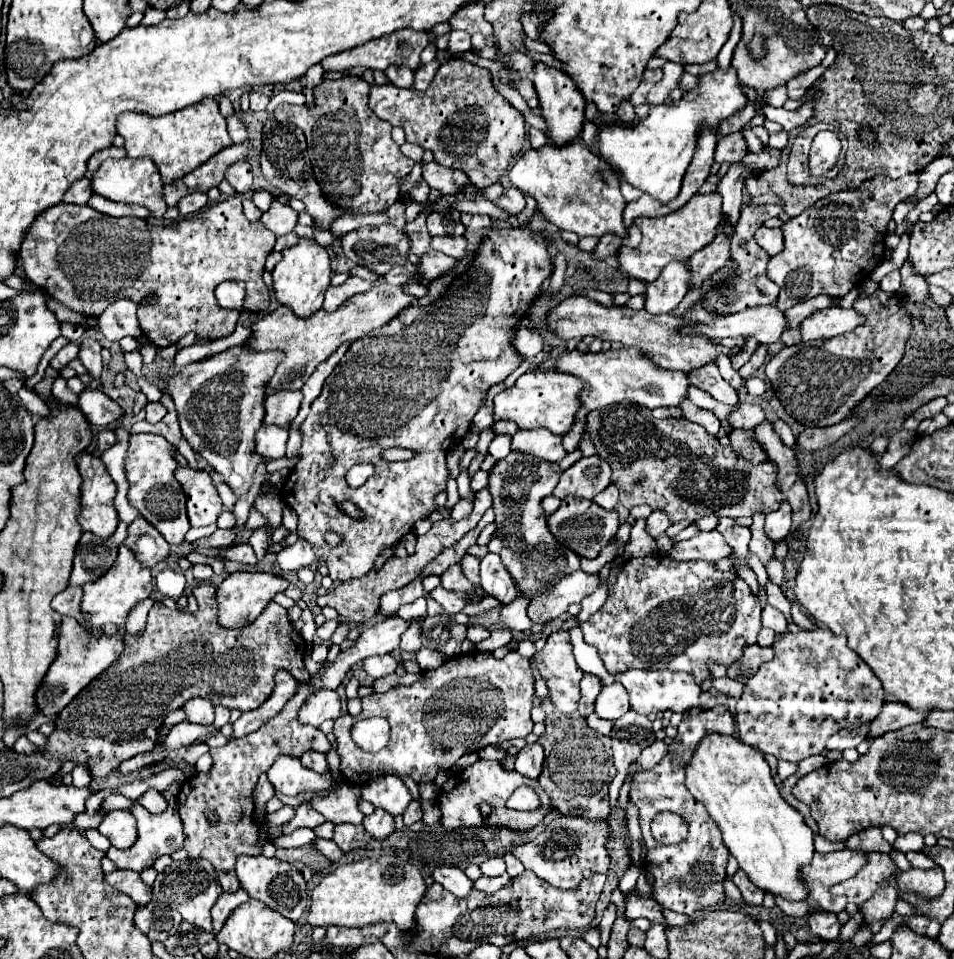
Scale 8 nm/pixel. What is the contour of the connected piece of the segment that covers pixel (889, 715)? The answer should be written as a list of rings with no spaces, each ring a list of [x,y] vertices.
[[[885,703],[885,713],[881,713],[871,725],[869,725],[869,735],[867,739],[875,739],[877,735],[885,735],[887,731],[893,731],[893,729],[901,729],[901,727],[907,727],[907,725],[913,725],[913,723],[921,723],[925,719],[929,711],[915,711],[911,707],[903,707],[899,703]]]

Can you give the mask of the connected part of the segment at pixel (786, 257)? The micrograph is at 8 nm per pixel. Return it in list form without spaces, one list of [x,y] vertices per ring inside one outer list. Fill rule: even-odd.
[[[917,173],[891,179],[885,175],[871,177],[853,191],[839,191],[823,197],[805,215],[793,217],[783,225],[785,249],[769,259],[767,275],[781,287],[777,307],[791,309],[801,301],[817,295],[843,297],[861,285],[885,255],[885,227],[893,217],[897,203],[917,191]]]

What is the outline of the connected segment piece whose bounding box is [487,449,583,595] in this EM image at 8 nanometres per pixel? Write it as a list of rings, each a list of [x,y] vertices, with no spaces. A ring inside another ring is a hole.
[[[577,449],[557,463],[545,463],[543,459],[533,459],[533,455],[511,451],[489,471],[487,487],[493,495],[491,507],[495,511],[497,529],[491,535],[487,549],[501,557],[503,565],[509,569],[521,593],[525,595],[537,595],[557,583],[561,577],[579,569],[579,555],[569,547],[557,543],[557,539],[553,539],[553,535],[549,533],[547,515],[541,507],[541,501],[553,493],[559,475],[581,457],[581,451]]]

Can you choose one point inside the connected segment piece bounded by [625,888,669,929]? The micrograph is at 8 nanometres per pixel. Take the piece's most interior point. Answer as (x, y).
(637, 906)

